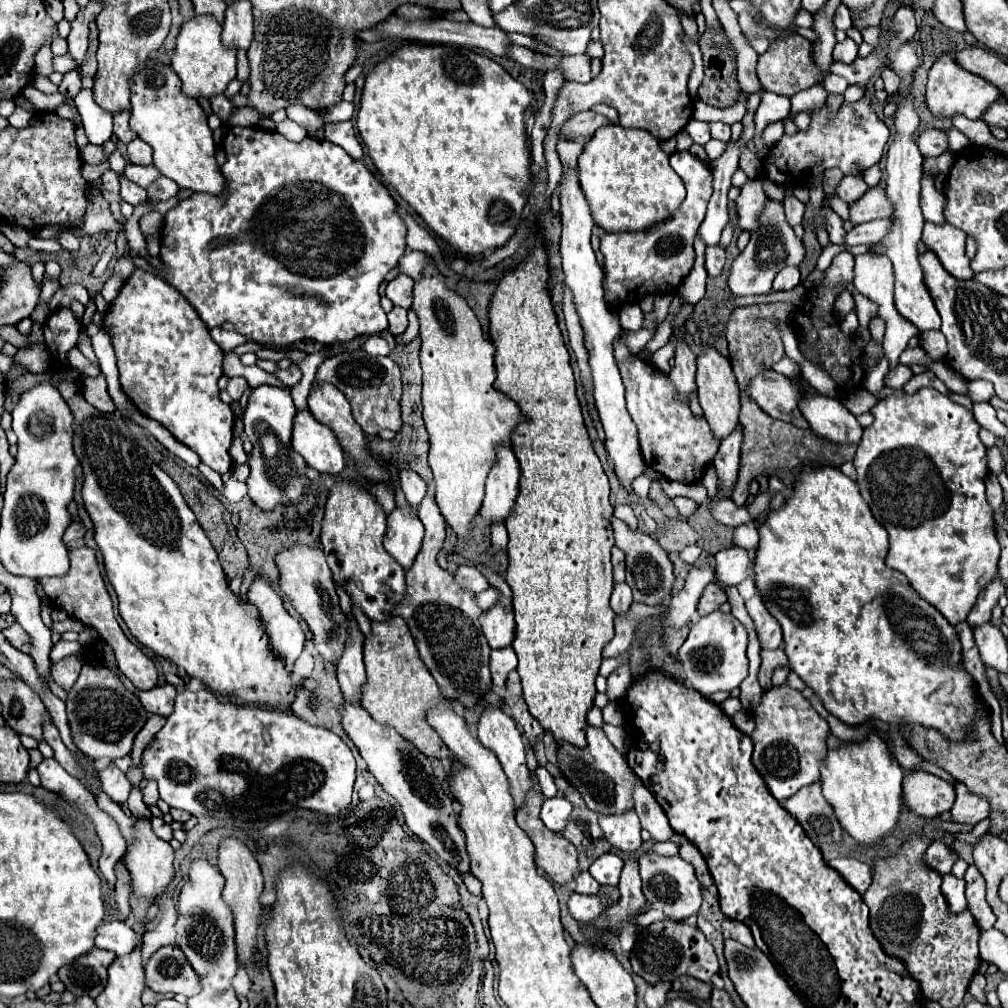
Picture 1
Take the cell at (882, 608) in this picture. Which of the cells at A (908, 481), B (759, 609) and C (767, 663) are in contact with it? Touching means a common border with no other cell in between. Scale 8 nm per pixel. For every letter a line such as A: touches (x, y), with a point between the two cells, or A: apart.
A: touches (897, 569)
B: touches (772, 615)
C: touches (786, 655)

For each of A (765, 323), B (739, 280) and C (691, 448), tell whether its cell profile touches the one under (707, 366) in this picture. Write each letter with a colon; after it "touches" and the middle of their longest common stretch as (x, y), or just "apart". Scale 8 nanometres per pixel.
A: touches (734, 373)
B: apart
C: touches (710, 429)

